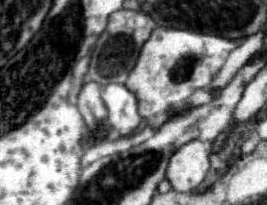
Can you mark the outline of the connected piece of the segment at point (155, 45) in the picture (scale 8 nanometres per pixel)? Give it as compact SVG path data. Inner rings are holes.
M156 27L148 43L144 43L140 57L126 81L126 87L138 97L140 115L146 121L150 121L154 115L170 109L172 105L184 103L196 89L210 85L210 81L222 69L230 51L242 43L244 37L226 39L220 35L210 35L200 31Z

